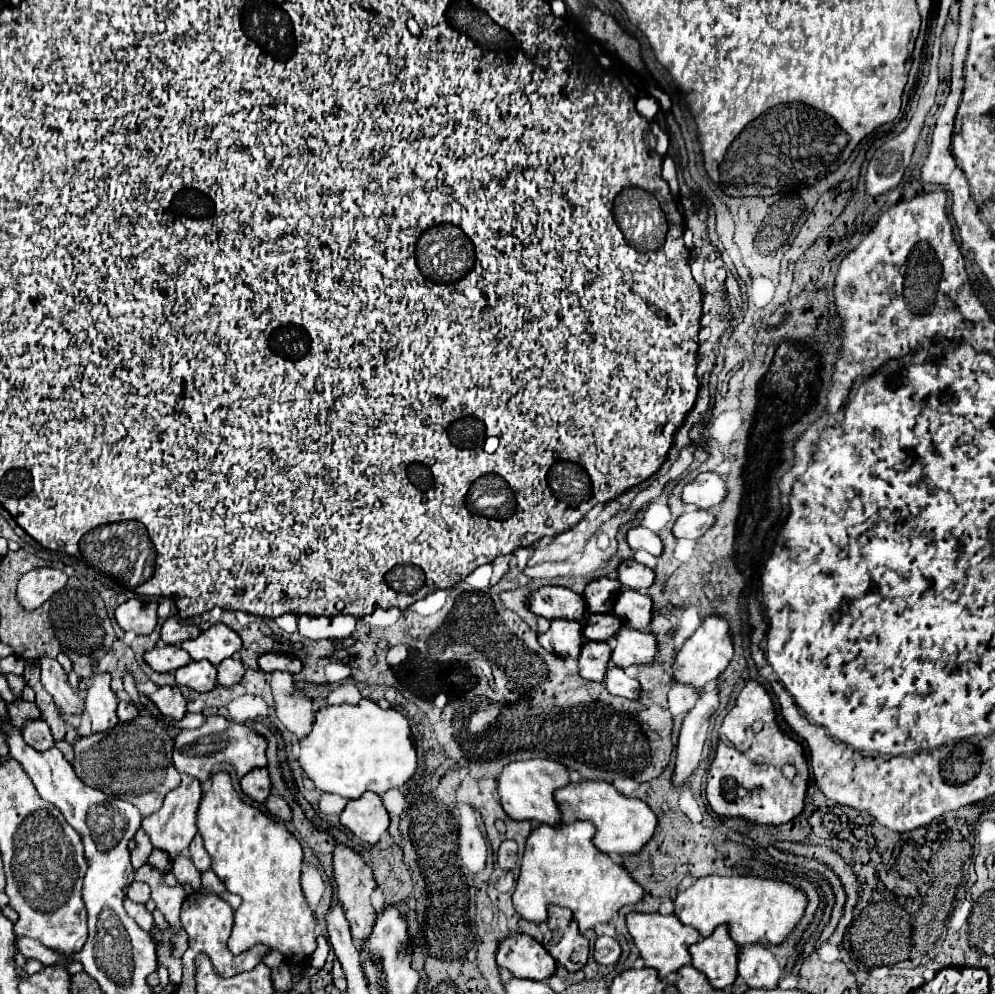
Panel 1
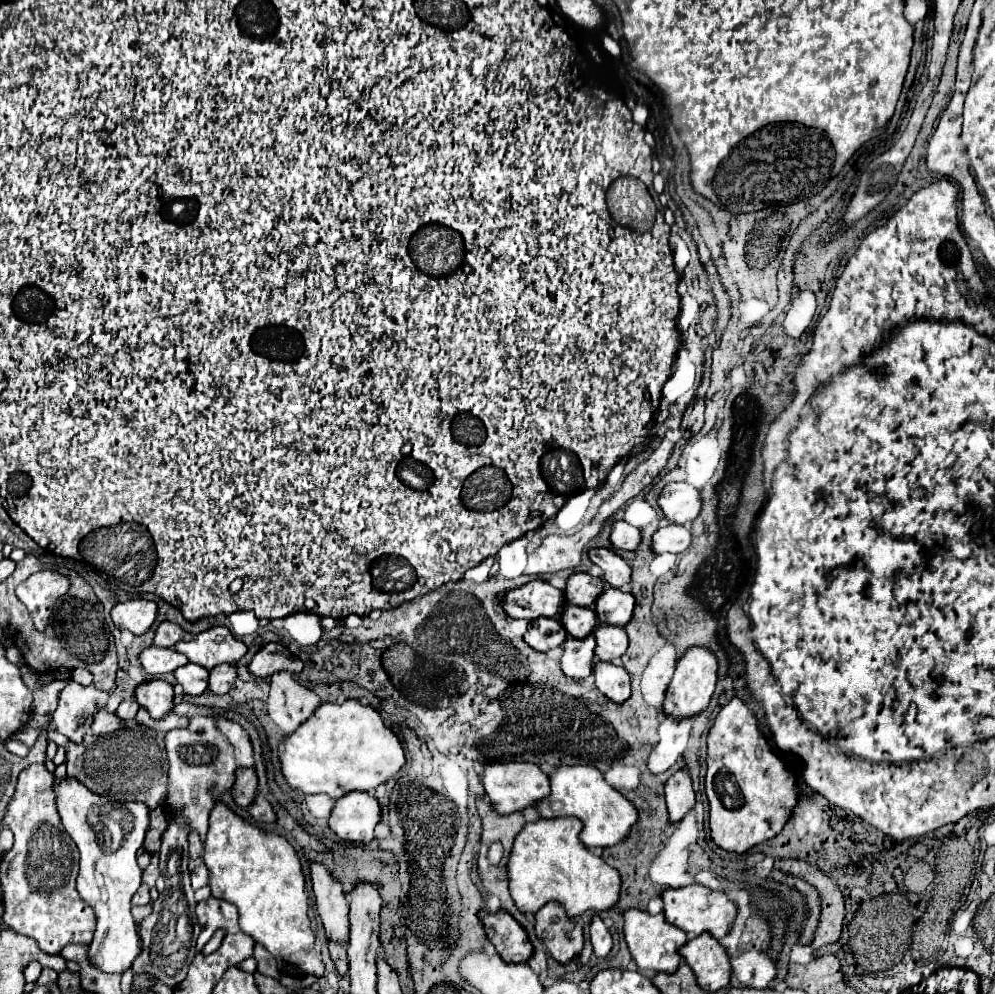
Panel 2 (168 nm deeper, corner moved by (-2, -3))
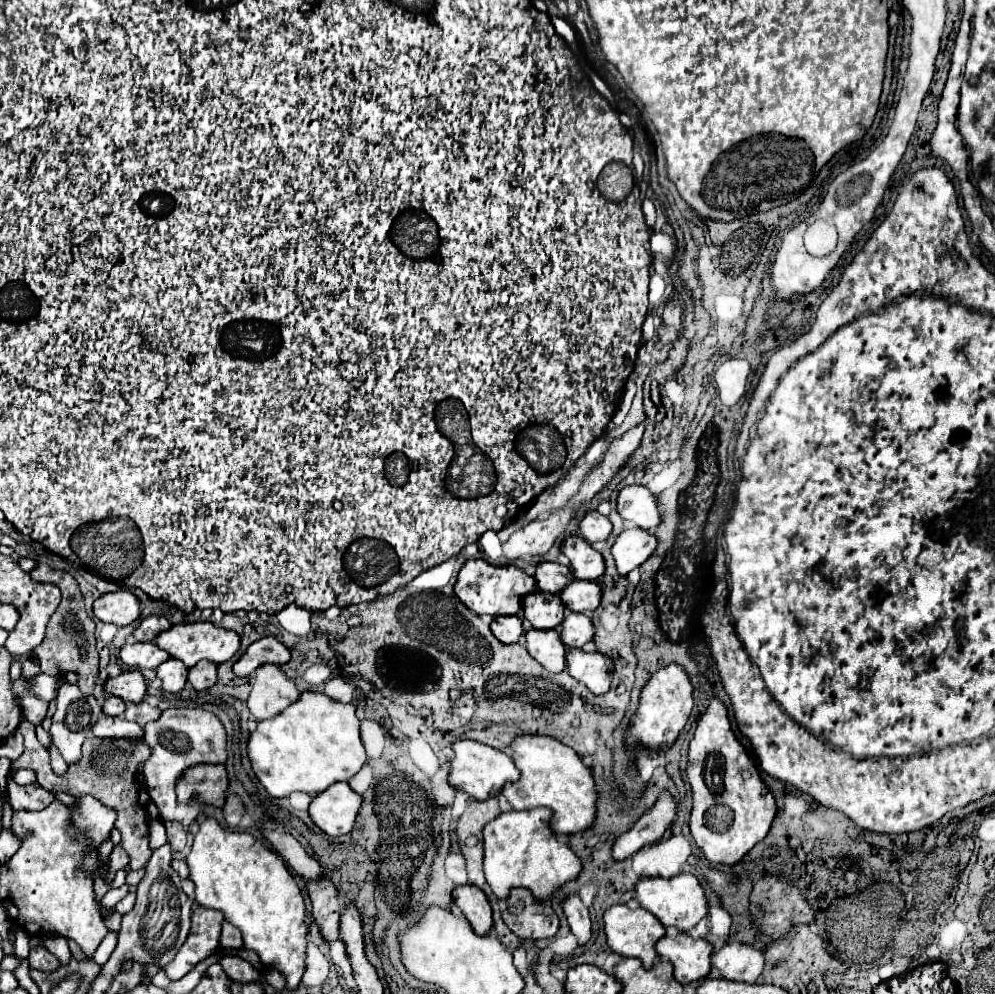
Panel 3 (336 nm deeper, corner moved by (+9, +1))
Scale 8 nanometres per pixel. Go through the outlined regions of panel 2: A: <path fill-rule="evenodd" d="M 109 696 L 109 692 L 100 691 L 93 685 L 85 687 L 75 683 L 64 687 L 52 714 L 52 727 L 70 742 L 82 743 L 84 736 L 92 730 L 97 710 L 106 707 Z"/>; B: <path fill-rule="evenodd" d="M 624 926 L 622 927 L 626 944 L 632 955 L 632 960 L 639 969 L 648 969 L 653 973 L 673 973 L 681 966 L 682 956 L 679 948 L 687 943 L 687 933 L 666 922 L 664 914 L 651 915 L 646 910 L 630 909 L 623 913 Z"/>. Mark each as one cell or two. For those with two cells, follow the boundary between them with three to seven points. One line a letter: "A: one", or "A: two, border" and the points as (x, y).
A: one
B: one

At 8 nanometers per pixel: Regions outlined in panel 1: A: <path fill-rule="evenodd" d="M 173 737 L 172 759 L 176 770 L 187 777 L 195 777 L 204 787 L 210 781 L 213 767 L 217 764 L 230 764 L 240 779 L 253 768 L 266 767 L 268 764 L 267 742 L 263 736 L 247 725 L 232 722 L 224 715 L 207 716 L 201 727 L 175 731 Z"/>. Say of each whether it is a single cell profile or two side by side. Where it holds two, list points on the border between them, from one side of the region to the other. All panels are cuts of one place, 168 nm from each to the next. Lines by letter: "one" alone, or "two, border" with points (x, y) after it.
A: one

